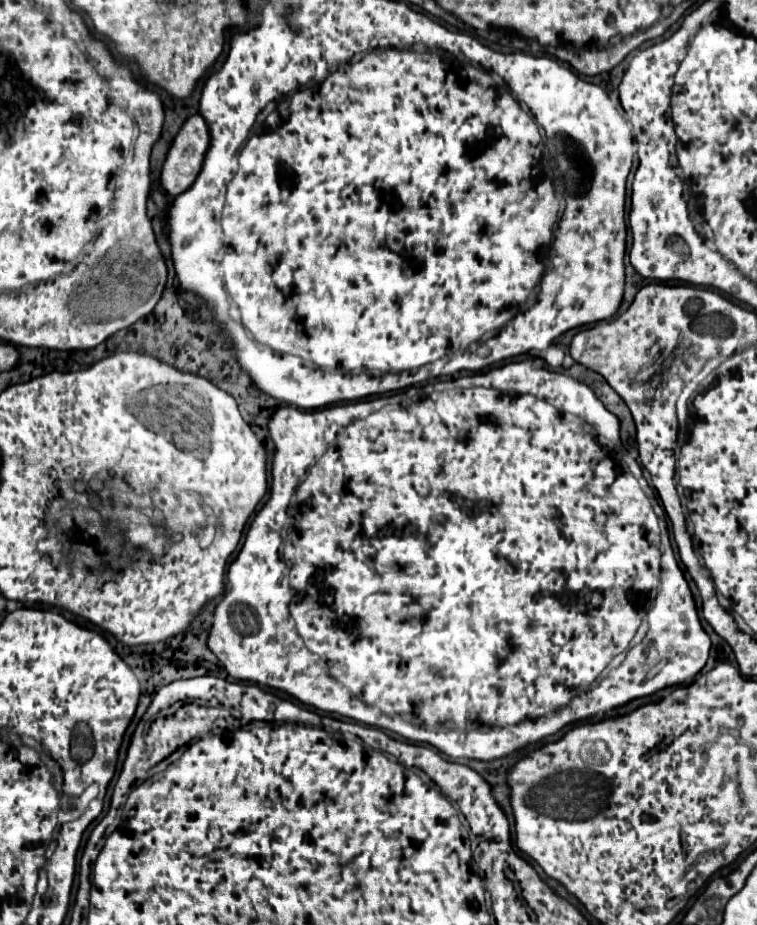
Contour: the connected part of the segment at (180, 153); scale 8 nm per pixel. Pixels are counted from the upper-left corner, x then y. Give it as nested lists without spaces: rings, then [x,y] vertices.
[[[200,114],[190,116],[178,130],[160,172],[160,184],[170,196],[178,196],[194,182],[194,176],[198,176],[198,168],[202,164],[202,152],[206,152],[206,144],[206,122]]]

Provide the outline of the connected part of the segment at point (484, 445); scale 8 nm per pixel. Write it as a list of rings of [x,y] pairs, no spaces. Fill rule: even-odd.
[[[540,358],[509,361],[483,373],[411,386],[387,398],[375,397],[311,411],[282,406],[274,412],[268,426],[276,446],[270,500],[254,516],[244,546],[228,568],[228,592],[216,606],[214,626],[208,638],[210,650],[216,654],[228,676],[288,692],[302,704],[322,712],[340,714],[344,718],[392,730],[412,742],[436,746],[438,752],[453,761],[474,758],[490,762],[532,746],[572,722],[602,716],[630,700],[686,682],[704,668],[712,642],[700,624],[692,592],[670,546],[668,530],[662,530],[660,574],[658,516],[638,480],[622,460],[620,438],[606,438],[620,436],[620,420],[606,410],[586,384],[566,374],[550,372],[538,364],[544,362]],[[330,434],[338,434],[338,440],[322,438]],[[582,464],[584,470],[594,470],[598,464],[602,464],[604,470],[600,474],[582,472]]]

